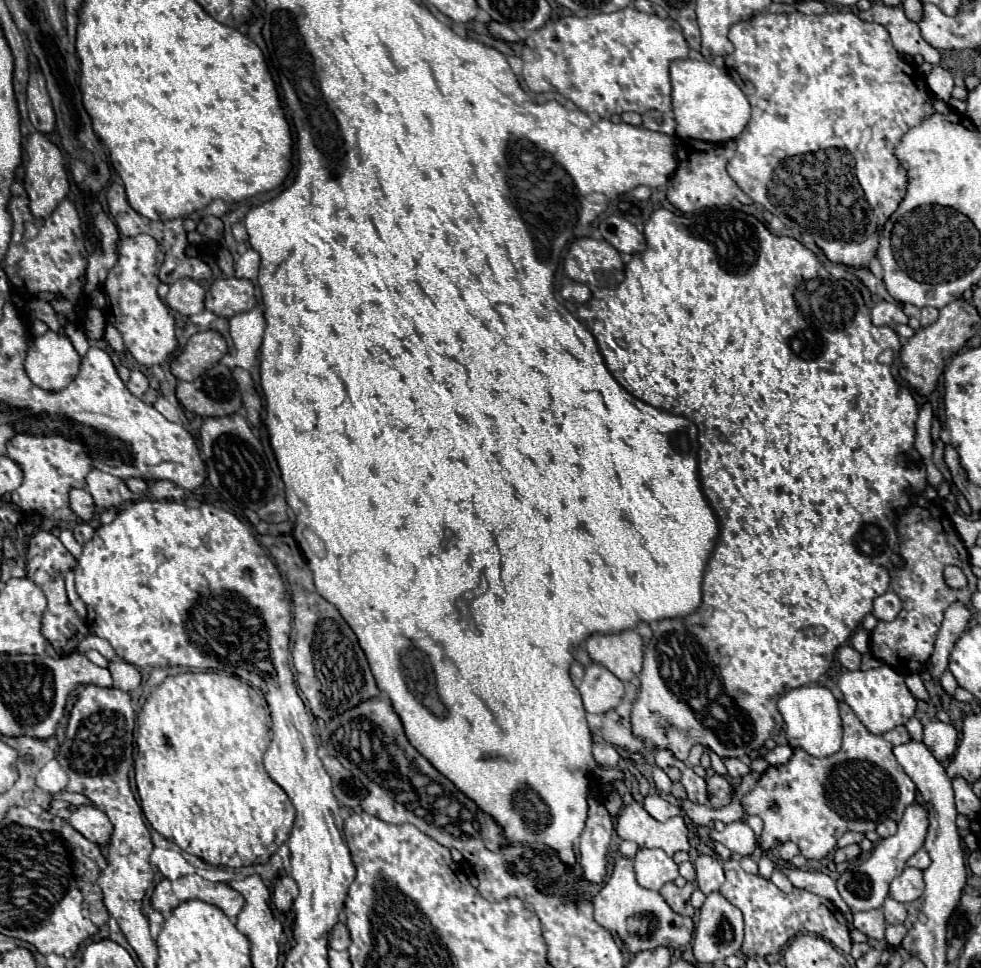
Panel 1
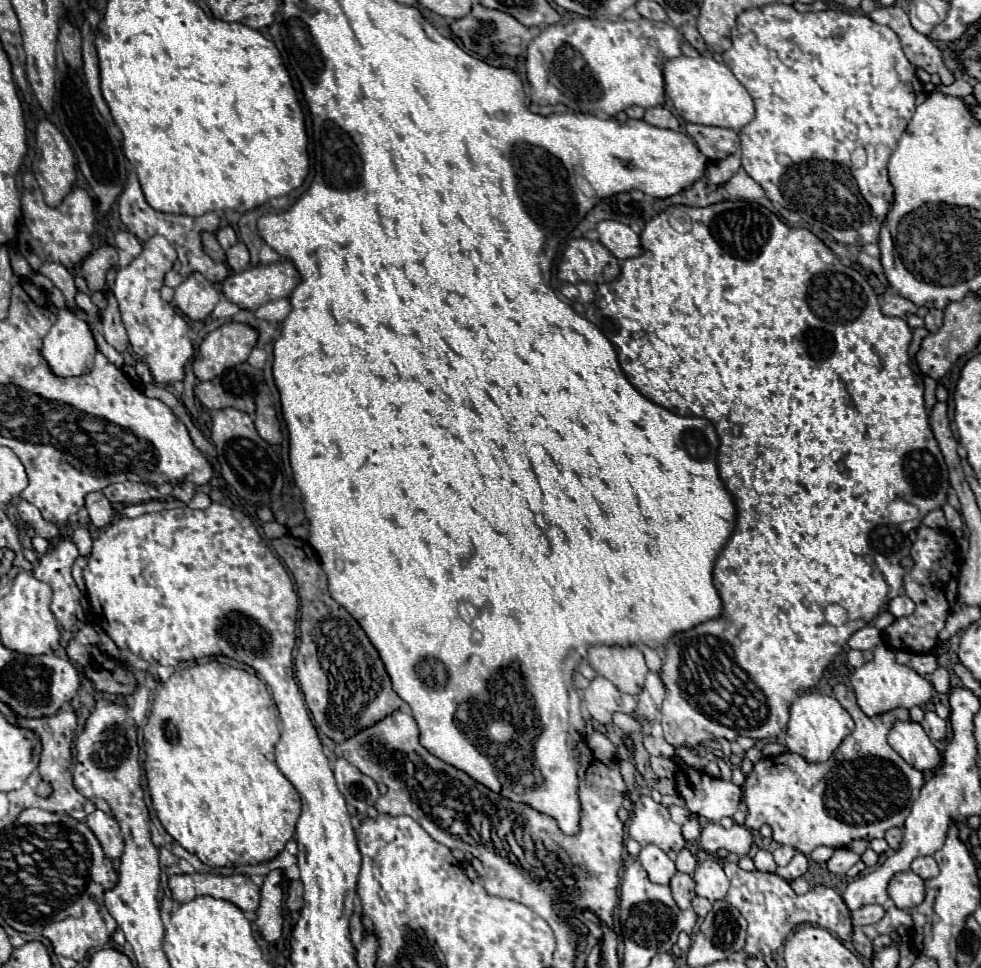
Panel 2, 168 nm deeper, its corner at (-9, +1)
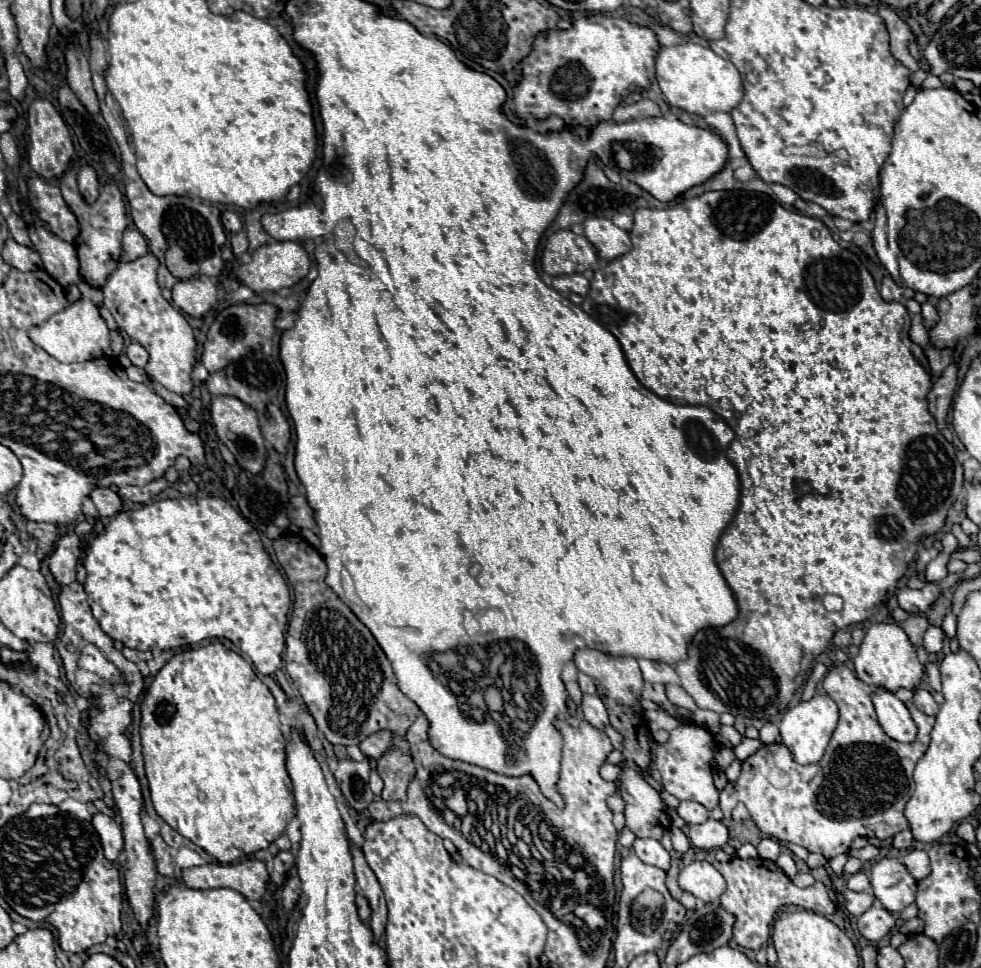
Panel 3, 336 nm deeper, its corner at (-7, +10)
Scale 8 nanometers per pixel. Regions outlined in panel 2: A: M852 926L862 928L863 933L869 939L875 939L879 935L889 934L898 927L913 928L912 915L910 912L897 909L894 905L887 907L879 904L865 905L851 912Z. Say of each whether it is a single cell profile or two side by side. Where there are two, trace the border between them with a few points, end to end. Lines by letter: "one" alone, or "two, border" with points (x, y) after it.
A: two, border (886, 907), (884, 914), (879, 920), (866, 924), (862, 928)

